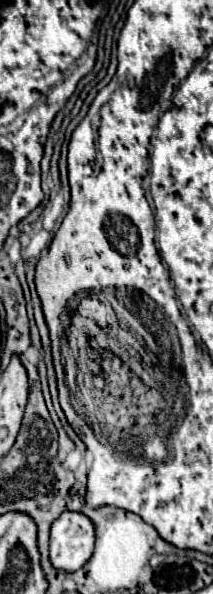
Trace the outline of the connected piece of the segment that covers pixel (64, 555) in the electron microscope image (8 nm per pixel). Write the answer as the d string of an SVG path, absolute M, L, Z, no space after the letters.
M64 512L50 530L50 564L62 572L80 570L94 550L94 526L90 518Z

